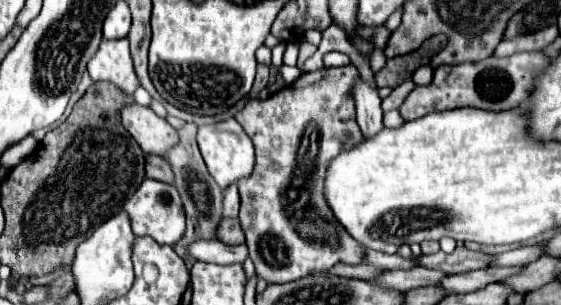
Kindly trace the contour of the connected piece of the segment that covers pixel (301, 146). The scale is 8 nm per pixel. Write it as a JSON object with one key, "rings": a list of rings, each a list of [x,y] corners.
{"rings":[[[354,64],[308,72],[302,74],[294,84],[278,90],[266,100],[248,100],[246,106],[236,112],[236,120],[242,124],[244,132],[252,138],[256,148],[254,172],[250,174],[250,178],[238,180],[242,198],[240,224],[246,234],[250,258],[256,264],[256,274],[262,276],[268,284],[292,282],[308,276],[310,272],[328,270],[336,262],[362,262],[364,248],[360,252],[360,244],[352,240],[350,234],[338,224],[322,194],[322,180],[328,162],[342,148],[350,148],[362,140],[362,132],[354,116],[354,100],[350,96],[354,76]]]}

